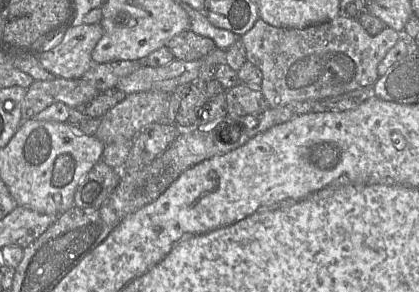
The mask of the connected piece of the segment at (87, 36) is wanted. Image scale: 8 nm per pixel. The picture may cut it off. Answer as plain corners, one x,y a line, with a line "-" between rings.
80,24
76,26
72,26
63,36
62,41
53,47
52,49
42,53
38,57
38,61
40,65
49,73
54,75
56,78
63,78
63,79
81,79
82,76
94,65
94,64
101,64
101,63
94,63
92,60
92,51
98,41
101,39
103,35
103,28
102,26
97,24
86,25

